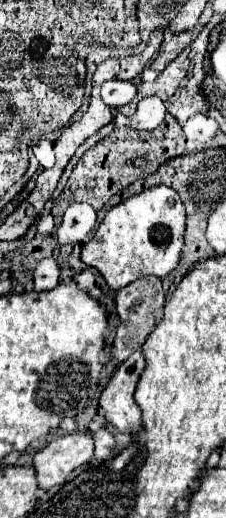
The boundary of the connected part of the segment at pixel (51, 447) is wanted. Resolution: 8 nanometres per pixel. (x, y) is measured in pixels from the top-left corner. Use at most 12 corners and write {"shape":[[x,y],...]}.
{"shape":[[91,432],[55,438],[33,458],[39,488],[89,464]]}

